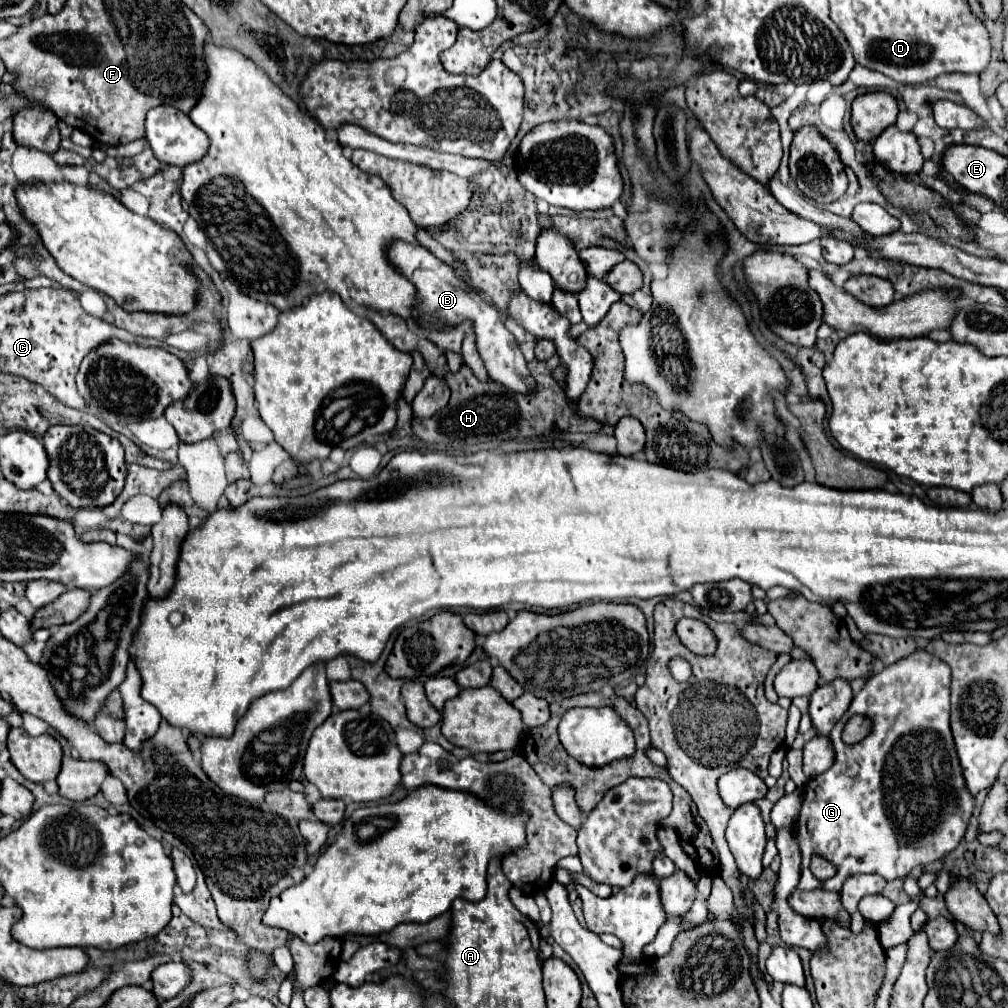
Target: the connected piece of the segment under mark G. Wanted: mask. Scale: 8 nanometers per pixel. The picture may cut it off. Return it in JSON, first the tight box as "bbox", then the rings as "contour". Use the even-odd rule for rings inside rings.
{"bbox":[796,649,974,891],"contour":[[[916,649],[912,655],[872,675],[854,695],[848,711],[832,729],[830,739],[836,761],[826,773],[806,781],[802,811],[796,821],[796,839],[802,851],[800,891],[812,891],[816,887],[840,891],[848,875],[860,873],[878,873],[886,881],[904,879],[914,867],[934,863],[960,845],[974,811],[974,795],[966,787],[950,731],[950,671],[942,659],[928,655],[926,649]],[[852,715],[868,717],[872,721],[872,731],[860,743],[846,745],[842,741],[842,729]],[[814,855],[836,867],[832,879],[820,883],[810,873]]]}

